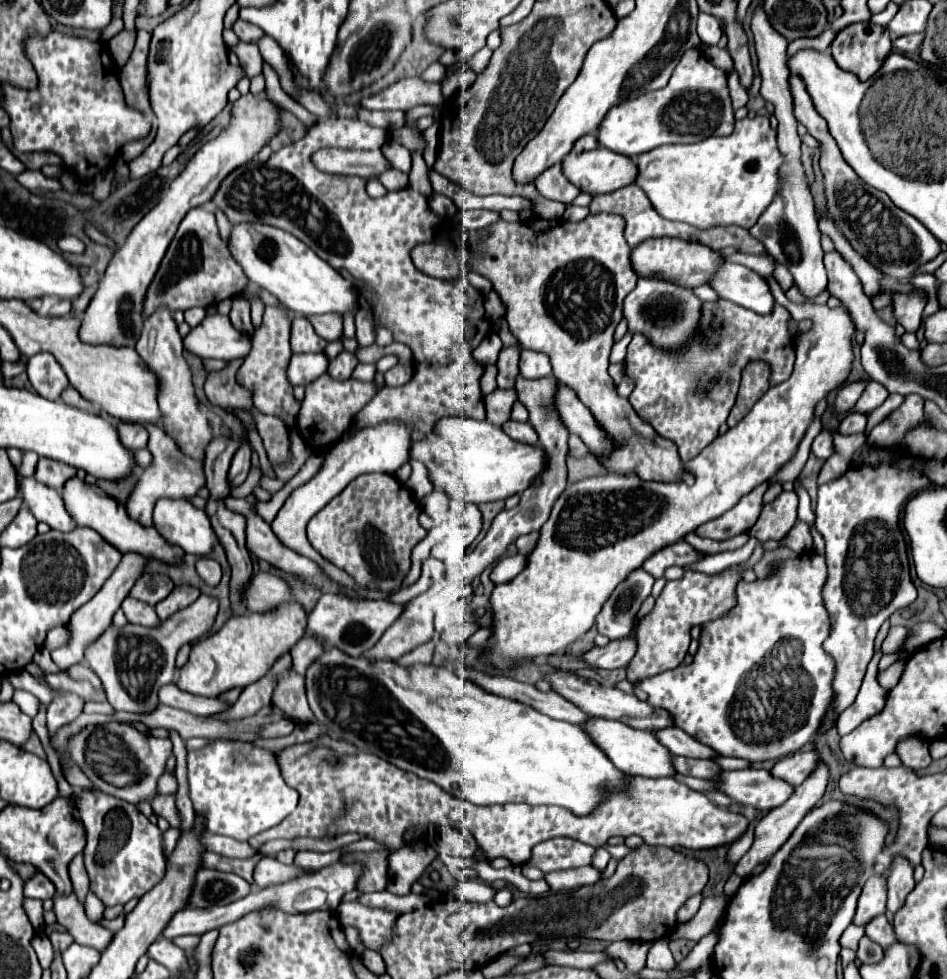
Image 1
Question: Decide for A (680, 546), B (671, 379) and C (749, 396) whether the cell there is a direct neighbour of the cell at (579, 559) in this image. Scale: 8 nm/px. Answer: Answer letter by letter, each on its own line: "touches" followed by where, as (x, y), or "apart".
A: touches (659, 549)
B: touches (793, 365)
C: touches (751, 407)

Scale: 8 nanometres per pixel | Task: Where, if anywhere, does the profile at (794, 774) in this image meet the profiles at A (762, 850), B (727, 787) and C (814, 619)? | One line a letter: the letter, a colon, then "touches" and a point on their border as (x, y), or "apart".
A: touches (808, 774)
B: touches (780, 779)
C: touches (791, 753)

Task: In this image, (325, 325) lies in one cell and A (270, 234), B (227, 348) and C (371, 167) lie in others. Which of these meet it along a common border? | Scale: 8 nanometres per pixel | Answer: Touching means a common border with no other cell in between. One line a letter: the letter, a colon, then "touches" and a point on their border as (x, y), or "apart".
A: touches (325, 313)
B: apart
C: apart

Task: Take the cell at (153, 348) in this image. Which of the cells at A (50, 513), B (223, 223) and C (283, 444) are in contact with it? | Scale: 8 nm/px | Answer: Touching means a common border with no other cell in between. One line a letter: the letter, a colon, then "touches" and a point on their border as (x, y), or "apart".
A: apart
B: apart
C: apart

